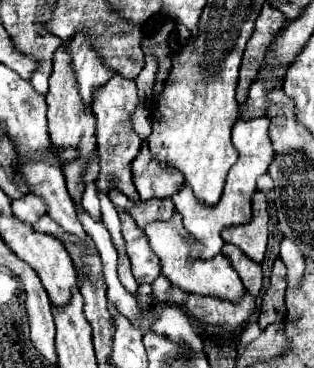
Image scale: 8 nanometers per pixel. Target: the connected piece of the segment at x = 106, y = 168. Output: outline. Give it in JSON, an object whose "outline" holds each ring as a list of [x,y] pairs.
{"outline":[[[114,75],[104,87],[98,87],[92,97],[92,111],[96,115],[96,139],[98,139],[98,153],[100,153],[100,175],[96,187],[100,191],[108,191],[114,183],[122,193],[126,193],[132,201],[140,201],[138,191],[132,179],[132,161],[142,147],[142,139],[132,129],[130,117],[138,107],[138,93],[136,81],[124,79],[122,75]]]}

